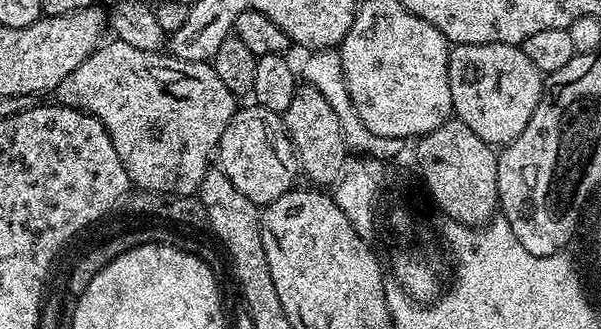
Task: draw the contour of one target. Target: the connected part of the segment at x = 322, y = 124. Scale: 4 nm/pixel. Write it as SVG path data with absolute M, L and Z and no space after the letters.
M301 84L298 85L295 96L291 96L291 104L287 104L283 117L289 138L297 150L297 161L304 177L306 174L313 181L310 183L318 187L332 187L347 165L347 149L335 109L328 104L318 88Z

